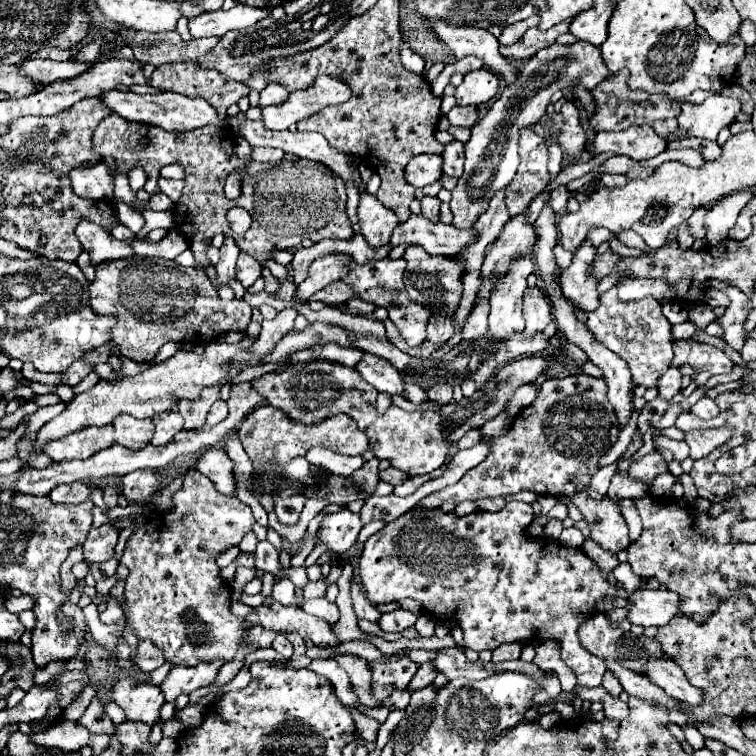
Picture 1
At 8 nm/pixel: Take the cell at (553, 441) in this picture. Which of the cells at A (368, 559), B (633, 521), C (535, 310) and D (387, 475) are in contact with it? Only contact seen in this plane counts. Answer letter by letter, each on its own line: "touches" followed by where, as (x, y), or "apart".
A: touches (428, 507)
B: touches (624, 520)
C: apart
D: apart

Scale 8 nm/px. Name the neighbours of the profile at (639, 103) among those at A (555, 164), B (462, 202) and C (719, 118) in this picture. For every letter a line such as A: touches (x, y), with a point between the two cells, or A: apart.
A: apart
B: touches (601, 81)
C: touches (680, 110)

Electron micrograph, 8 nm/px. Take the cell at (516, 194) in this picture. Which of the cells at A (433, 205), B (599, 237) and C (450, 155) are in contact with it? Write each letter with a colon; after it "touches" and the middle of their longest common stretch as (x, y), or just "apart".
A: apart
B: apart
C: apart

